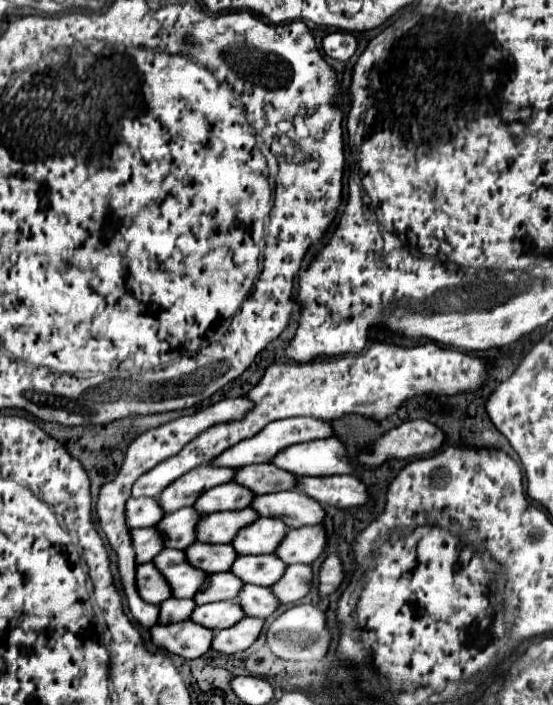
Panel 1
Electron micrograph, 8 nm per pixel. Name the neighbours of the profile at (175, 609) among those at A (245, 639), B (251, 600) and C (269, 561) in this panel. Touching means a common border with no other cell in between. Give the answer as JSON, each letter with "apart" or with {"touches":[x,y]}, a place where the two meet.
{"A":"apart","B":"apart","C":"apart"}

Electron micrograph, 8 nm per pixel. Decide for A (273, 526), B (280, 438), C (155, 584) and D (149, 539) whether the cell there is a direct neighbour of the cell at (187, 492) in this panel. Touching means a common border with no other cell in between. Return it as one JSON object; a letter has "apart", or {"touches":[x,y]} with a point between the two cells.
{"A":"apart","B":{"touches":[222,466]},"C":"apart","D":"apart"}

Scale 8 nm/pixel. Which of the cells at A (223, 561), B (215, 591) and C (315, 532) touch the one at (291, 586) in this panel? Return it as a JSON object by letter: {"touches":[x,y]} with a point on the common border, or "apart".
{"A":"apart","B":"apart","C":{"touches":[299,563]}}

